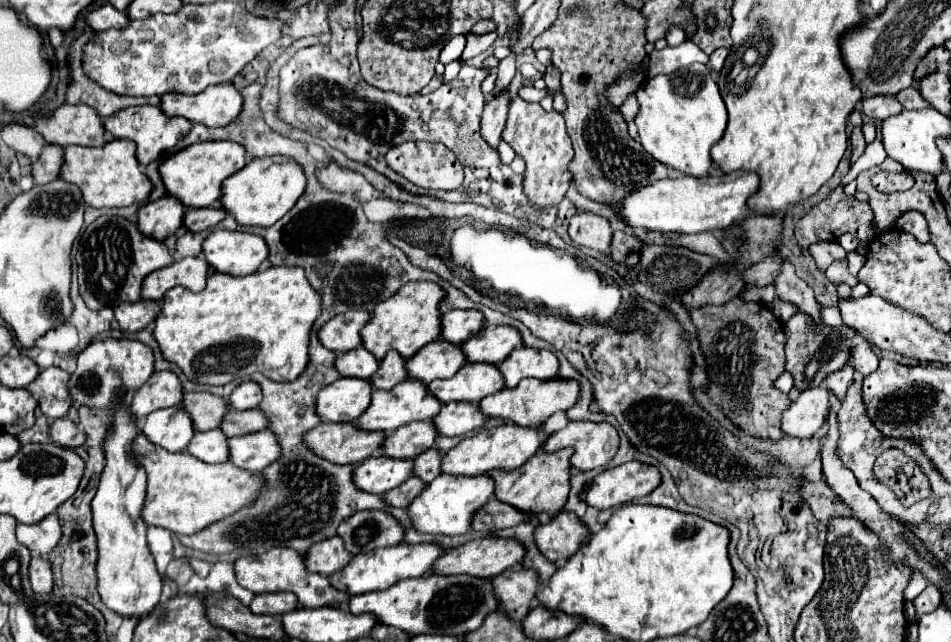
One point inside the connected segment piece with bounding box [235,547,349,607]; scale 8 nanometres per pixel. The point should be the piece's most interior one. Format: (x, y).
(280, 569)

